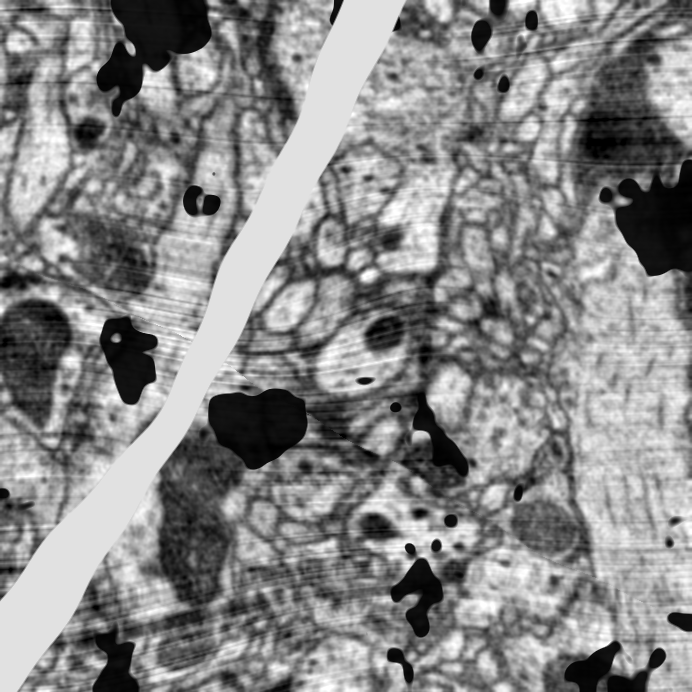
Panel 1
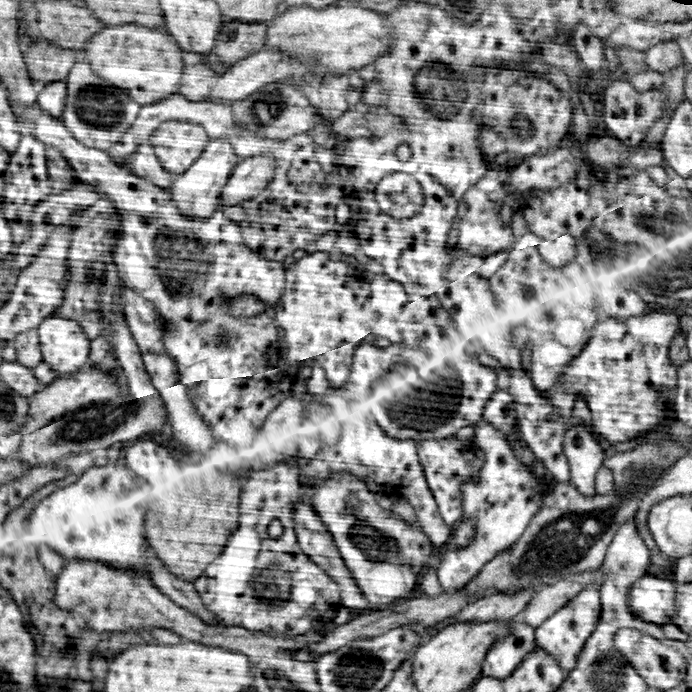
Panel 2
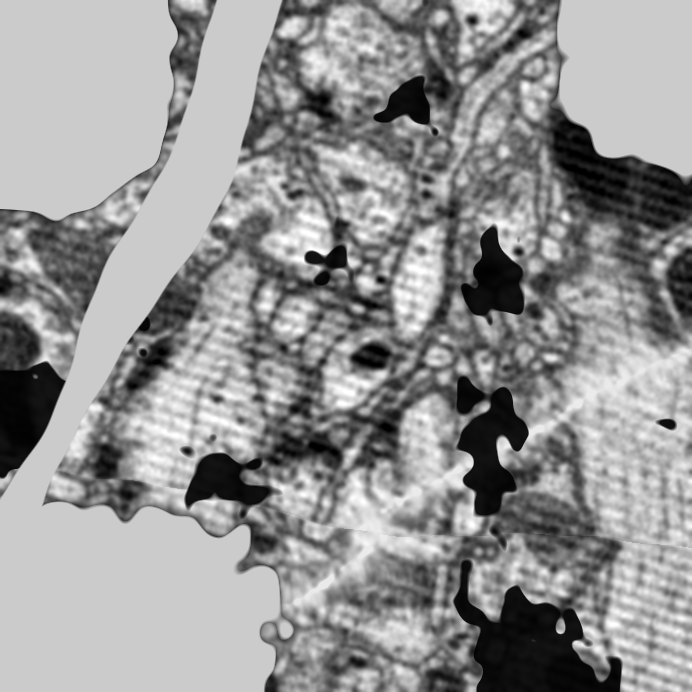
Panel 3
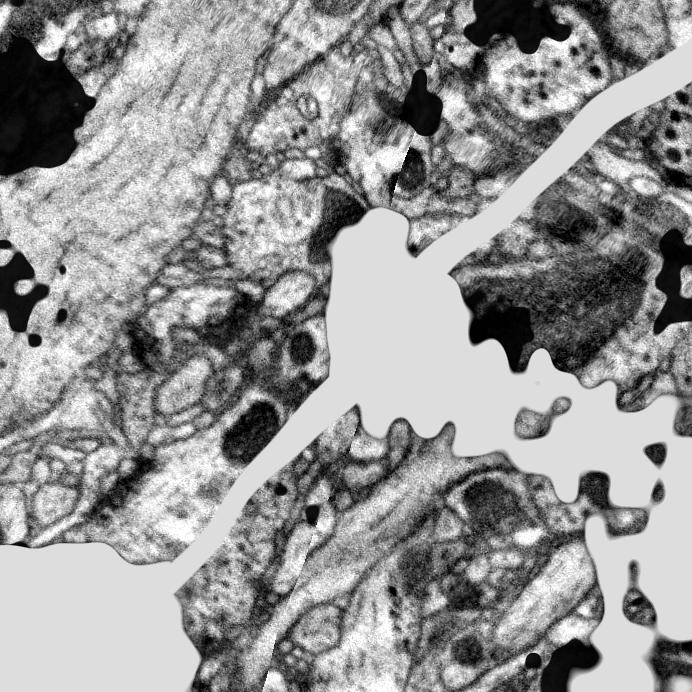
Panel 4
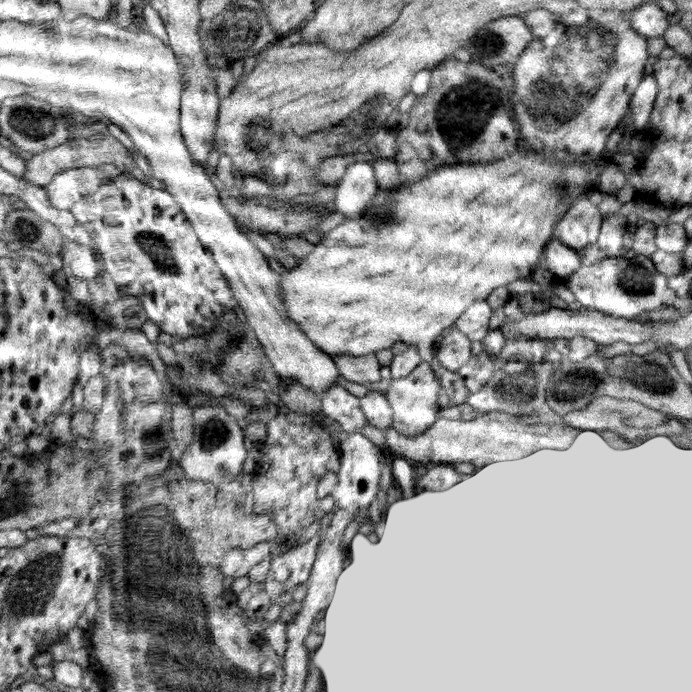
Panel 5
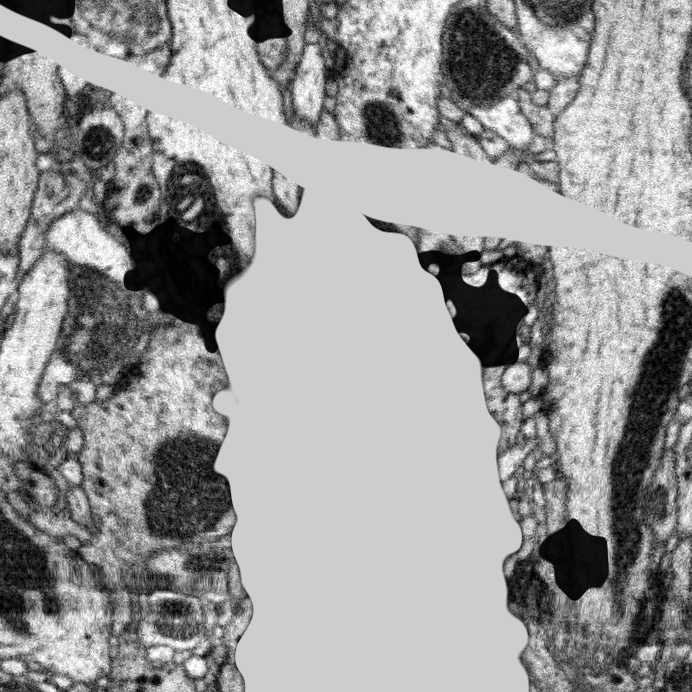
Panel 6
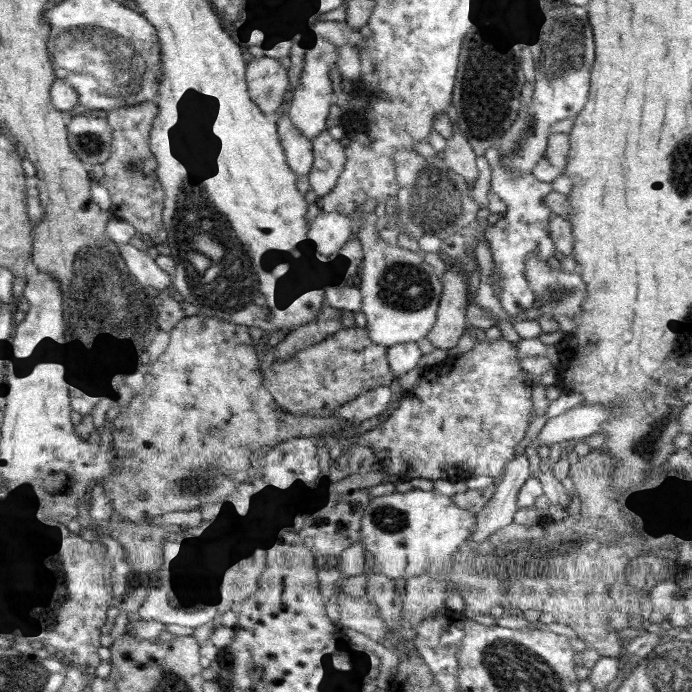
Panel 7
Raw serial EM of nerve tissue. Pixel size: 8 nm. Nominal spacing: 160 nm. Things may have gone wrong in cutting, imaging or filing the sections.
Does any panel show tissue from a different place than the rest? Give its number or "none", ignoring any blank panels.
2

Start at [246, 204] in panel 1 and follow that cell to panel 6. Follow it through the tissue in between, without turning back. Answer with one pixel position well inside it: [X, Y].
[307, 89]

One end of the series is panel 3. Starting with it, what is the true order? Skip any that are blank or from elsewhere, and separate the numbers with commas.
3, 1, 4, 6, 7, 5

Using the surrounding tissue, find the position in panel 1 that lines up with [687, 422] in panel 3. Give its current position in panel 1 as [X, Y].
[669, 422]

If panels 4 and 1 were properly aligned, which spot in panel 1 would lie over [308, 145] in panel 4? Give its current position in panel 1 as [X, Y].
[509, 511]

